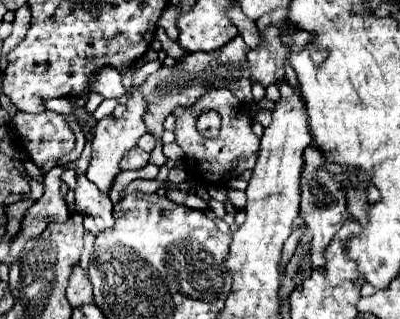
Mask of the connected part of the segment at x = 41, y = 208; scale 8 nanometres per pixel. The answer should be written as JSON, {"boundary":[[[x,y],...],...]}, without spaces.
{"boundary":[[[57,165],[47,175],[44,175],[45,193],[39,201],[35,201],[35,205],[31,205],[27,209],[23,225],[21,225],[19,239],[25,241],[29,237],[39,235],[49,221],[67,221],[69,219],[67,203],[65,203],[65,197],[61,193],[61,185],[63,185],[61,175],[63,175],[63,171],[65,171],[65,167]]]}

